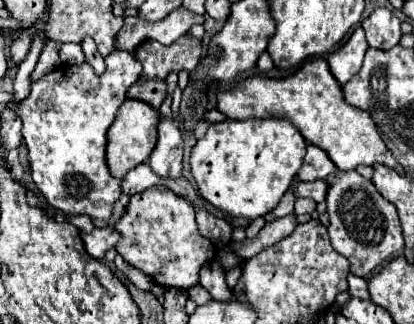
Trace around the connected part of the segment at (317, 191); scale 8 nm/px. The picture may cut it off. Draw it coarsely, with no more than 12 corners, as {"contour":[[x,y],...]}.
{"contour":[[292,181],[290,191],[296,197],[324,201],[328,183]]}

